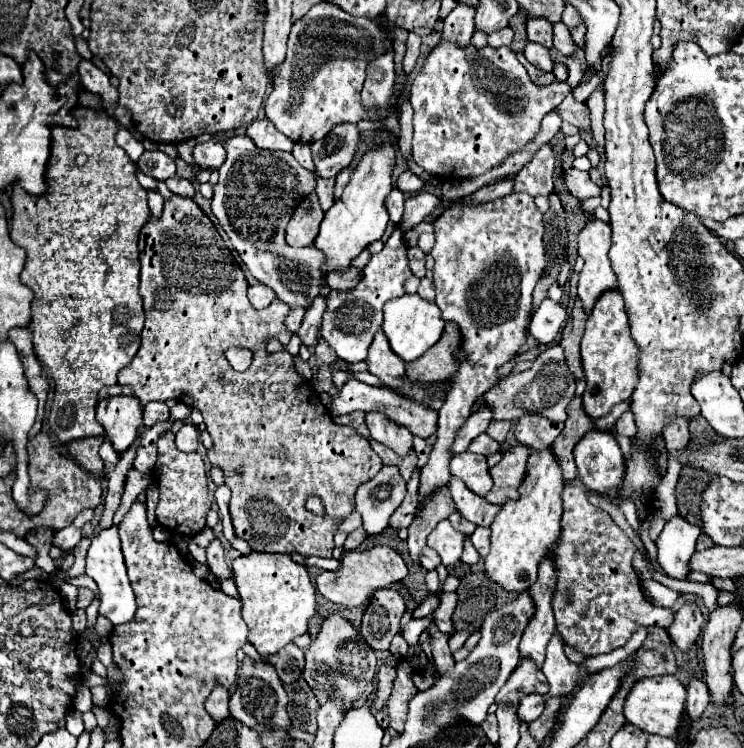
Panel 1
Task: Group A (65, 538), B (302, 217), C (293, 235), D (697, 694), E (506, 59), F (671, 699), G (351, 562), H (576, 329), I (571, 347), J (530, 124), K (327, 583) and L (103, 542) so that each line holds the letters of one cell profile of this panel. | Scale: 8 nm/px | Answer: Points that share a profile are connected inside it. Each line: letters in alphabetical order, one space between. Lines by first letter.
A
B C
D
E J
F
G K
H I
L

